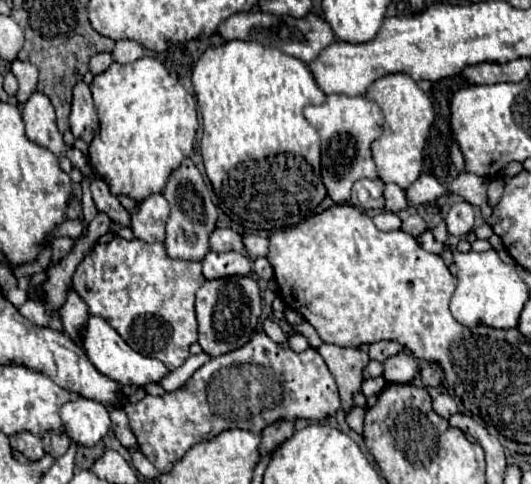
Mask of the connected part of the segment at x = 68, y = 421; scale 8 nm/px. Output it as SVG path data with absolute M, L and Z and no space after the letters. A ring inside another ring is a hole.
M78 397L76 401L68 401L66 405L62 405L60 417L66 435L82 447L98 445L110 429L108 409L102 403L84 397Z

